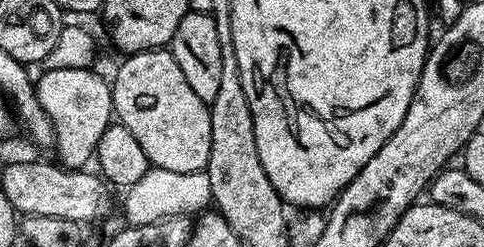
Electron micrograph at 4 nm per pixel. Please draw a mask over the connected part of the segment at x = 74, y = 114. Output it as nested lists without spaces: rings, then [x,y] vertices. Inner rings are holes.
[[[45,69],[35,79],[39,105],[53,122],[53,147],[60,166],[70,169],[85,169],[97,154],[99,137],[114,122],[113,88],[108,78],[96,75],[96,70]]]

